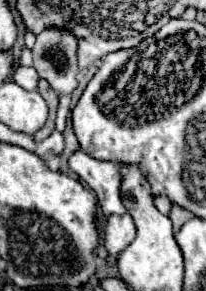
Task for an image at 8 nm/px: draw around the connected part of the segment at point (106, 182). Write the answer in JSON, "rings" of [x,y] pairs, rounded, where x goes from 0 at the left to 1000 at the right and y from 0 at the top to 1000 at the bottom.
{"rings":[[[374,515],[335,543],[335,577],[461,660],[510,742],[607,735],[607,708],[578,667],[587,598],[568,557],[471,550],[413,529],[403,515]]]}

